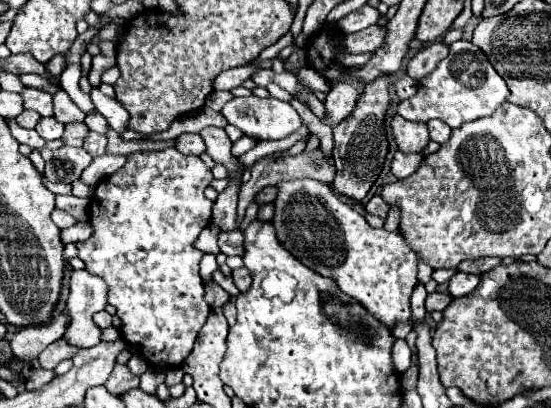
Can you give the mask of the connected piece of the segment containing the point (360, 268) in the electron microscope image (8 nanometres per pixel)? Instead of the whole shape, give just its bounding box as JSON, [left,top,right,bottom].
[273,180,417,330]

